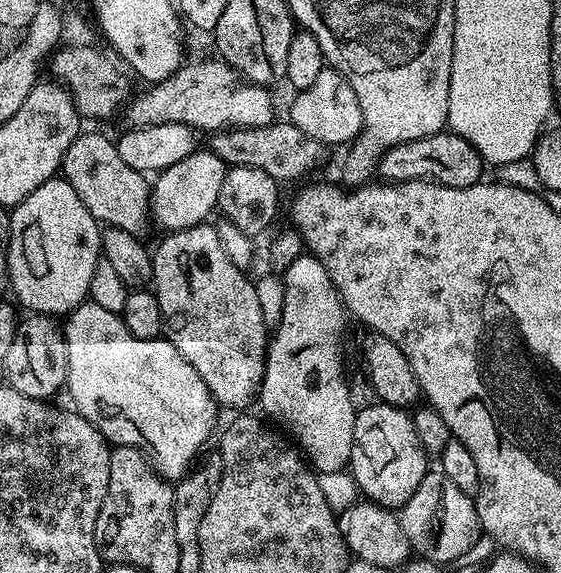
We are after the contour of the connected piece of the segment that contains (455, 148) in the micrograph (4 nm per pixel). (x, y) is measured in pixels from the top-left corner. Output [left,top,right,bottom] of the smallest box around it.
[379,131,487,189]

